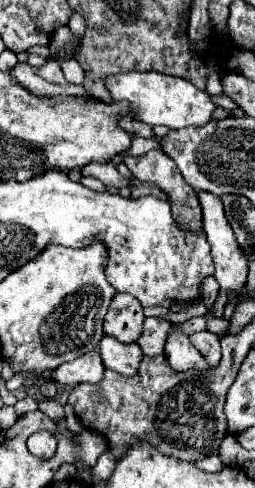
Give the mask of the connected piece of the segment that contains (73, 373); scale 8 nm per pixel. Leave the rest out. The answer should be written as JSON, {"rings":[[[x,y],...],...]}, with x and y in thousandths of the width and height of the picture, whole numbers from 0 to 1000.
{"rings":[[[341,721],[341,730],[310,730],[302,738],[286,742],[263,742],[263,746],[239,746],[208,775],[216,783],[239,783],[239,787],[325,787],[325,783],[349,783],[349,787],[388,787],[388,779],[404,779],[404,766],[412,766],[412,750],[404,750],[404,738],[388,730],[388,721]]]}

